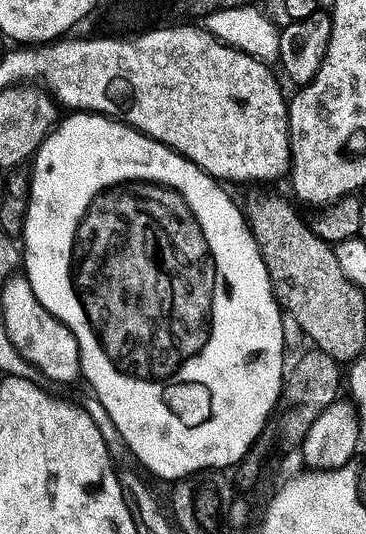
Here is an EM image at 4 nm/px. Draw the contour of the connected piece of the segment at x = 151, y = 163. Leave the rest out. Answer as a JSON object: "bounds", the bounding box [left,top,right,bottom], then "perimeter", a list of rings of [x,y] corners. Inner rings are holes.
{"bounds":[21,112,289,483],"perimeter":[[[72,112],[70,115],[64,116],[61,123],[57,124],[45,139],[39,152],[33,157],[33,166],[29,169],[31,192],[30,201],[28,203],[27,218],[24,221],[24,231],[21,236],[22,250],[22,268],[25,270],[27,281],[32,285],[33,293],[41,306],[45,307],[60,320],[76,336],[77,343],[80,345],[80,363],[82,365],[82,380],[91,384],[94,400],[101,402],[105,407],[105,411],[109,411],[109,419],[113,419],[113,423],[117,423],[117,431],[121,431],[121,435],[125,439],[130,456],[136,457],[149,472],[155,477],[160,477],[163,481],[171,481],[170,483],[178,483],[187,477],[194,477],[197,473],[205,473],[208,471],[231,471],[260,444],[259,436],[267,429],[267,420],[276,416],[277,410],[281,405],[283,396],[283,388],[285,384],[285,374],[289,369],[287,363],[287,354],[289,348],[285,341],[285,330],[282,326],[282,317],[284,312],[279,308],[279,300],[275,298],[275,288],[271,282],[269,271],[265,267],[265,259],[263,253],[259,250],[259,244],[255,241],[254,235],[251,234],[251,226],[247,224],[247,218],[244,210],[235,206],[235,201],[226,193],[224,186],[216,181],[214,177],[210,177],[204,169],[198,169],[192,161],[186,161],[179,153],[174,153],[167,146],[162,145],[159,141],[154,141],[152,137],[147,137],[144,133],[139,133],[131,126],[123,124],[122,121],[113,121],[110,117],[101,117],[97,113],[81,113]]]}

